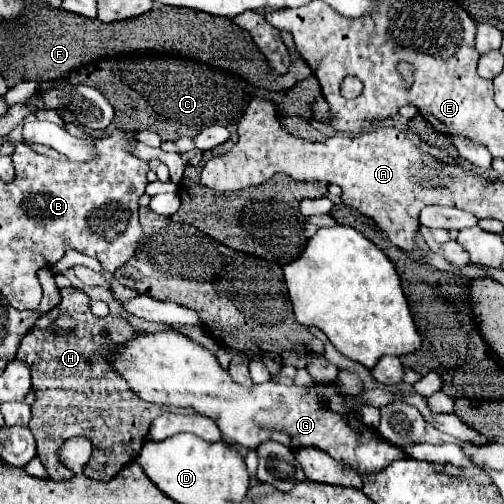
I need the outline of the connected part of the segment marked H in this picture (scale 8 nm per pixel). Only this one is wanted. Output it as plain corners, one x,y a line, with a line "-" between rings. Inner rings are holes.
61,289
61,297
61,303
35,323
17,349
17,359
31,367
37,397
31,405
33,419
29,429
37,441
37,457
53,481
75,475
57,457
59,445
75,435
85,435
93,443
93,455
83,467
83,475
95,481
109,481
123,465
137,459
151,421
159,413
169,411
169,407
145,403
137,393
129,391
125,379
113,371
111,351
125,347
125,343
141,331
117,315
95,317
89,311
89,297
79,289
-
61,315
69,315
75,321
73,331
67,335
55,335
55,321

